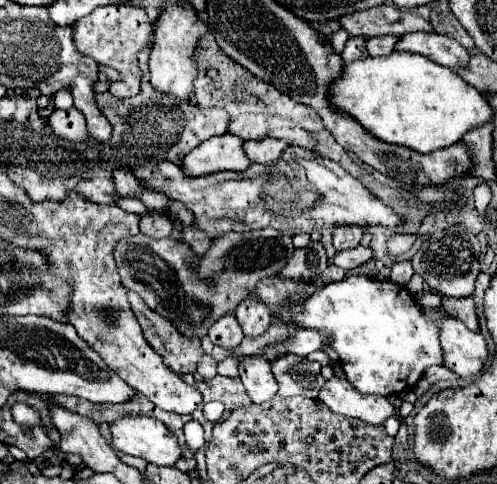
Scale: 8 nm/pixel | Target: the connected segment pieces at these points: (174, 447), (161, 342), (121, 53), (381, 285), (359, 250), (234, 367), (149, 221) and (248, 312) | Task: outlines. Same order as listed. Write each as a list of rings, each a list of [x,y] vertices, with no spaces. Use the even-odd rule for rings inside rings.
[[[123,416],[109,426],[111,446],[159,466],[173,466],[181,458],[175,436],[163,422],[149,416]]]
[[[129,292],[129,304],[147,344],[163,358],[165,366],[177,374],[195,372],[195,366],[203,356],[201,342],[197,338],[183,338],[169,320],[147,308],[135,292]]]
[[[127,4],[97,8],[97,10],[91,12],[91,16],[75,22],[73,30],[75,30],[73,32],[75,48],[83,56],[91,56],[97,64],[105,64],[109,68],[115,68],[123,76],[121,82],[111,82],[109,92],[115,98],[135,96],[139,92],[139,80],[141,80],[137,54],[143,50],[143,46],[147,46],[149,34],[153,32],[153,24],[147,18],[145,8],[133,8],[133,6],[127,6]],[[85,20],[89,20],[89,26],[85,26]]]
[[[363,274],[347,276],[337,282],[325,284],[321,290],[301,298],[299,294],[291,294],[289,300],[279,306],[277,318],[283,322],[293,322],[295,326],[303,330],[317,330],[327,340],[329,346],[339,354],[341,366],[345,370],[347,380],[357,388],[361,394],[381,394],[389,396],[401,390],[409,388],[409,376],[411,376],[411,388],[417,384],[425,368],[433,364],[441,364],[441,346],[439,346],[439,334],[437,326],[429,320],[429,316],[415,304],[413,296],[407,288],[393,284],[393,282],[379,282],[373,278],[367,278]]]
[[[357,246],[357,248],[353,248],[353,250],[341,250],[341,252],[337,252],[335,258],[333,258],[333,264],[335,264],[335,266],[341,266],[341,268],[345,268],[345,270],[351,270],[351,268],[367,262],[371,256],[373,256],[373,254],[371,254],[371,248]]]
[[[225,358],[223,362],[219,362],[217,372],[223,374],[223,376],[237,376],[239,374],[239,366],[241,366],[239,358]]]
[[[145,216],[141,218],[141,232],[149,238],[169,238],[173,234],[173,222],[163,216]]]
[[[255,296],[247,298],[245,302],[239,304],[239,308],[235,310],[235,318],[247,338],[263,336],[267,332],[267,328],[271,326],[271,316],[269,316],[267,306],[261,300],[257,300]]]

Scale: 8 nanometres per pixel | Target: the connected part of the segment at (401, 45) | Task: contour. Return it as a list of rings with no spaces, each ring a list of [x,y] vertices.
[[[437,32],[403,34],[403,36],[399,36],[395,50],[427,56],[429,60],[433,60],[441,66],[447,66],[447,68],[467,66],[467,62],[469,62],[469,52],[455,38],[437,34]]]

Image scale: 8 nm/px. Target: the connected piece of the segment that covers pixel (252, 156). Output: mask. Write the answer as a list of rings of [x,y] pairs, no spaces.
[[[263,138],[263,140],[243,142],[243,150],[245,150],[247,158],[251,162],[259,162],[259,164],[267,164],[267,166],[273,166],[281,158],[285,148],[287,148],[287,142],[277,140],[277,138]]]

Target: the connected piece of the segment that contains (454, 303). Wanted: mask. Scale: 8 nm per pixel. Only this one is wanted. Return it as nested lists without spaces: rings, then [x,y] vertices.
[[[441,296],[441,306],[447,310],[447,314],[451,314],[453,318],[459,318],[471,330],[475,330],[475,332],[479,330],[473,298],[447,298],[447,296]]]

